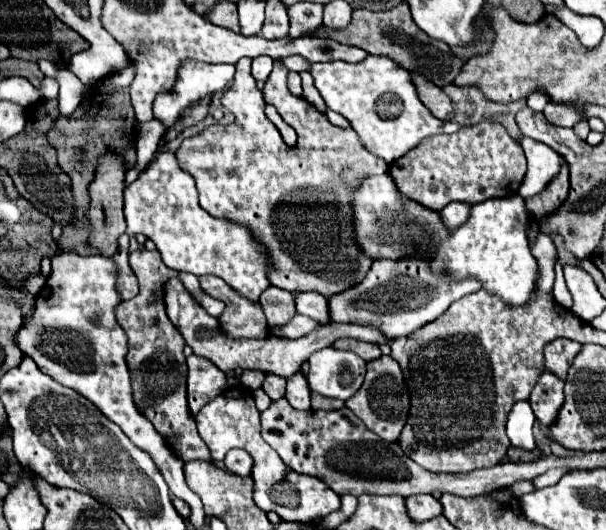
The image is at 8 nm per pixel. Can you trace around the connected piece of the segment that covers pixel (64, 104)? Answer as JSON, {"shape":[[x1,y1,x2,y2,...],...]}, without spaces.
{"shape":[[41,60,37,64,39,64,43,74,53,76,59,82,59,112,63,116,73,114,73,110,81,104,81,90,83,90,81,80,71,70,67,70,67,68,59,70,53,62]]}

